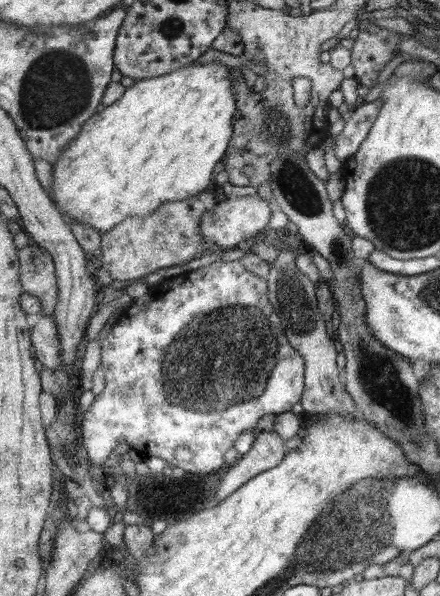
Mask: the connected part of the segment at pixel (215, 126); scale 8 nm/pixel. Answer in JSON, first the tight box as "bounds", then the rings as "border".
{"bounds":[50,62,244,234],"border":[[[214,62],[210,64],[190,64],[185,68],[177,69],[172,73],[168,73],[165,76],[158,76],[158,77],[151,77],[150,79],[142,79],[137,80],[134,85],[131,85],[127,88],[124,93],[124,96],[118,100],[116,103],[109,105],[106,108],[103,108],[102,113],[97,113],[90,119],[86,121],[86,124],[81,129],[81,135],[74,138],[74,141],[70,141],[70,147],[66,149],[65,155],[62,155],[61,159],[58,160],[56,165],[52,167],[52,186],[50,189],[50,197],[54,198],[54,202],[59,204],[59,210],[62,210],[62,214],[66,214],[69,219],[73,219],[77,221],[80,225],[85,225],[86,227],[93,227],[96,231],[99,231],[101,234],[109,232],[113,227],[116,227],[118,224],[121,224],[122,221],[128,220],[132,217],[138,217],[140,219],[146,218],[146,216],[150,216],[153,212],[157,212],[162,205],[165,205],[166,202],[178,202],[178,201],[185,201],[190,200],[192,195],[196,195],[196,193],[200,193],[200,191],[204,191],[204,189],[208,190],[208,185],[212,183],[212,171],[214,171],[214,167],[216,167],[216,163],[220,161],[220,159],[224,158],[224,153],[226,153],[226,149],[228,149],[228,141],[230,141],[230,137],[232,137],[232,123],[234,123],[234,119],[232,119],[232,115],[234,115],[234,111],[237,108],[237,96],[236,96],[236,88],[234,88],[233,83],[238,76],[242,76],[243,80],[244,76],[241,73],[241,68],[229,68],[222,64],[221,62]]]}

